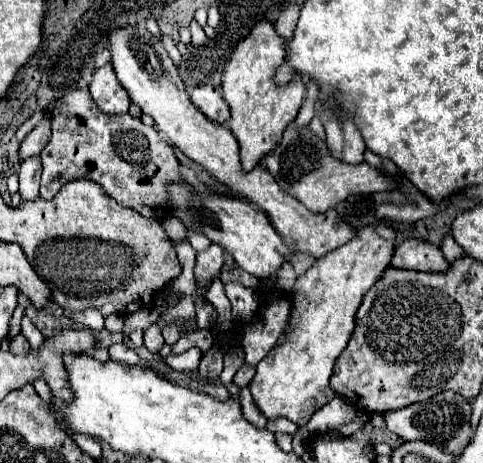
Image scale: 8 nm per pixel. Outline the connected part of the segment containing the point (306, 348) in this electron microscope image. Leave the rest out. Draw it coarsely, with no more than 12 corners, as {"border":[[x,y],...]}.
{"border":[[360,228],[292,288],[292,320],[248,386],[306,426],[396,230]]}

